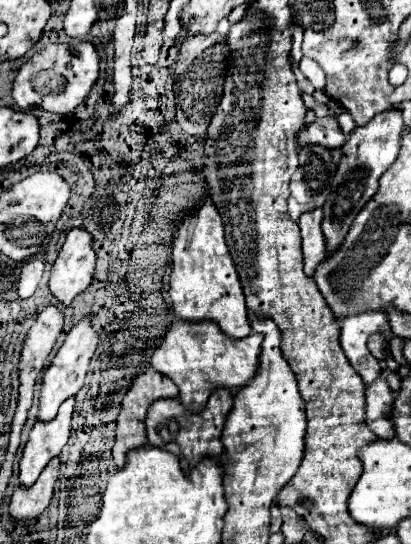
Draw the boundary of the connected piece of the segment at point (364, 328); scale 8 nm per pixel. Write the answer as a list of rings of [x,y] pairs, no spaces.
[[[366,312],[360,316],[350,316],[342,322],[340,346],[350,362],[350,366],[362,376],[366,384],[372,384],[380,376],[378,360],[370,354],[366,342],[372,334],[384,334],[392,338],[390,322],[382,312]]]

